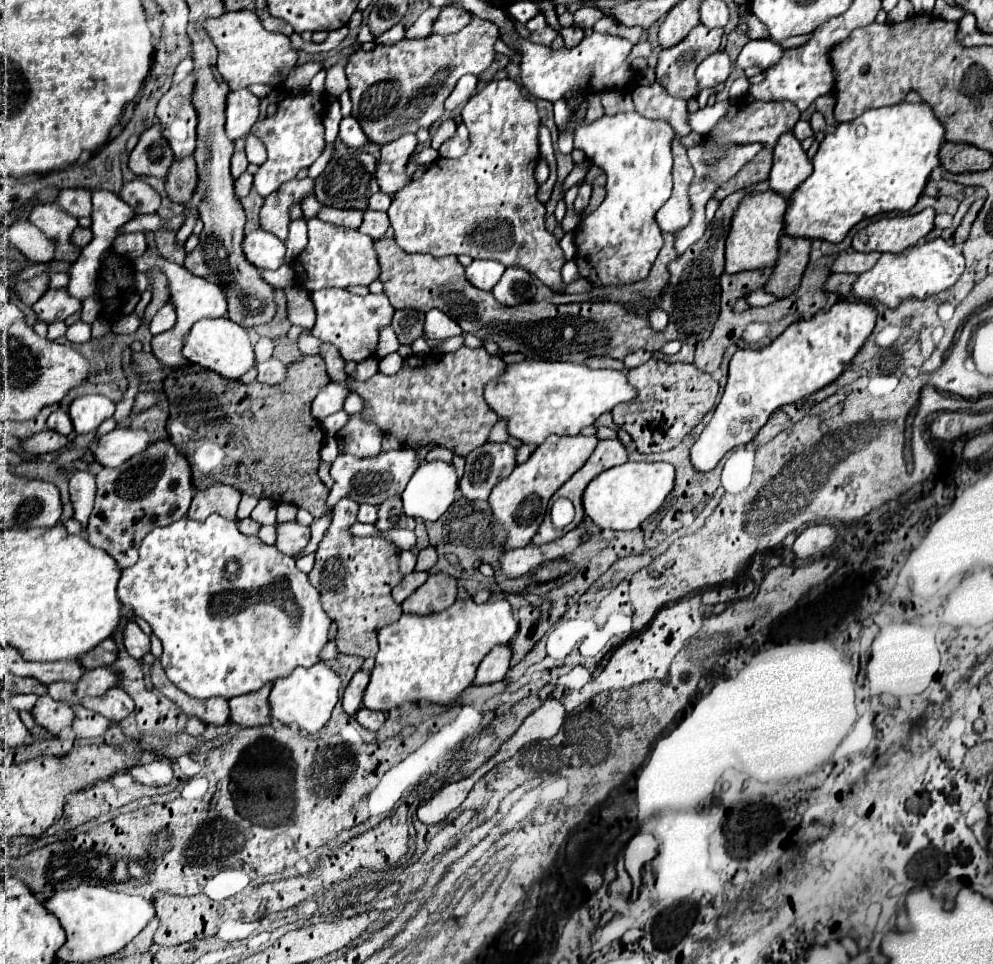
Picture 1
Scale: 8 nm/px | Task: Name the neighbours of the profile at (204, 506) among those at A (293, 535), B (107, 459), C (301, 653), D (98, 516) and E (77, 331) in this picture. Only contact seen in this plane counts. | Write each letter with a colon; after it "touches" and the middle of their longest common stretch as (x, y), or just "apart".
A: apart
B: apart
C: touches (209, 515)
D: touches (190, 502)
E: apart

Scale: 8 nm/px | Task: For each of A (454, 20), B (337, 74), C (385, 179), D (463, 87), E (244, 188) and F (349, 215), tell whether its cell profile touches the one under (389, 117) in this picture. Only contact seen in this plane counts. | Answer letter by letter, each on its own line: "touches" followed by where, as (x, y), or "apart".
A: touches (454, 32)
B: touches (345, 74)
C: touches (399, 136)
D: touches (455, 86)
E: apart
F: apart

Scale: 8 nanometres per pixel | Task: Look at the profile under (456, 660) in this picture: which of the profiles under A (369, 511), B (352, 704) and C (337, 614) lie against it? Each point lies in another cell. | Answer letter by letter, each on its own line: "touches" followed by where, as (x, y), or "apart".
A: apart
B: touches (365, 690)
C: touches (379, 631)

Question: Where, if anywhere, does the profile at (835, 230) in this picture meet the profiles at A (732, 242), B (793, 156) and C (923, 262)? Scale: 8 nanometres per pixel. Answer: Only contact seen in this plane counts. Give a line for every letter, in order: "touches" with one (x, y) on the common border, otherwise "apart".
A: touches (784, 216)
B: touches (804, 180)
C: apart

